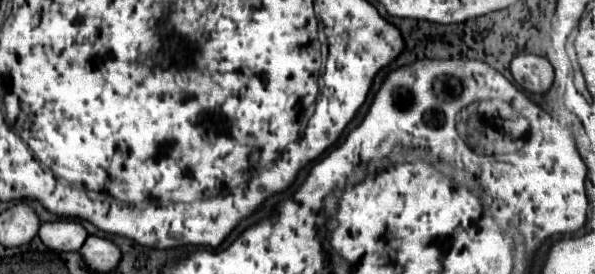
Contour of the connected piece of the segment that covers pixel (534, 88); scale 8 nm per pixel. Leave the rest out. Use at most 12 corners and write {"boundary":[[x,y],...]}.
{"boundary":[[521,54],[511,60],[513,80],[531,94],[553,84],[547,58]]}

